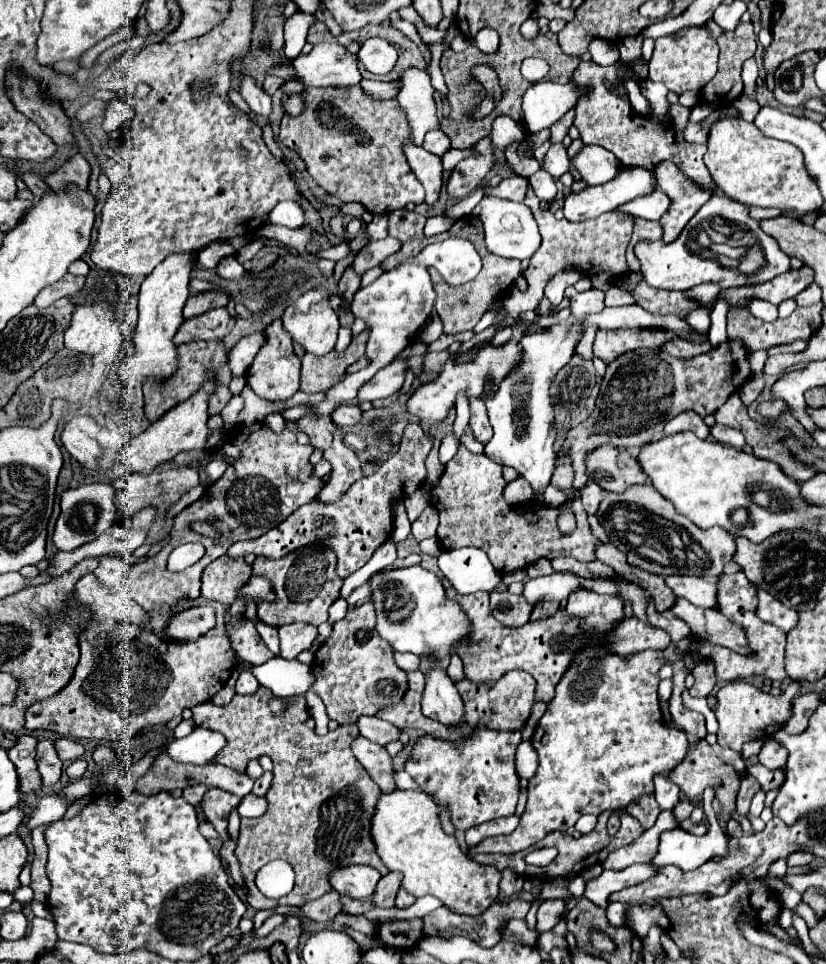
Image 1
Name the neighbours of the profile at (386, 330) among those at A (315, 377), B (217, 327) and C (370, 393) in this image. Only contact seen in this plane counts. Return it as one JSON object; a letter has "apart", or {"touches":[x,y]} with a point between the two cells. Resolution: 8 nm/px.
{"A":{"touches":[337,384]},"B":"apart","C":{"touches":[373,376]}}

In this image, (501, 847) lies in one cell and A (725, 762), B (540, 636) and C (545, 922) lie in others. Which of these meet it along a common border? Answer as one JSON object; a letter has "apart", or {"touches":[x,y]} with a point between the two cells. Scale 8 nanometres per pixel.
{"A":{"touches":[682,760]},"B":{"touches":[566,671]},"C":"apart"}

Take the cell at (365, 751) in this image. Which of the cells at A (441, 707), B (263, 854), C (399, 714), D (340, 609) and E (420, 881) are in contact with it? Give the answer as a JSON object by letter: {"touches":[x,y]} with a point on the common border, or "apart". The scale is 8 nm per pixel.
{"A":"apart","B":{"touches":[363,766]},"C":"apart","D":"apart","E":{"touches":[389,792]}}

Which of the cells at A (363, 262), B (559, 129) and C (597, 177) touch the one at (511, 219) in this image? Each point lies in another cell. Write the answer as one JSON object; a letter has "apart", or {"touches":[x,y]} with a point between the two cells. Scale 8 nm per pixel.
{"A":"apart","B":"apart","C":"apart"}

